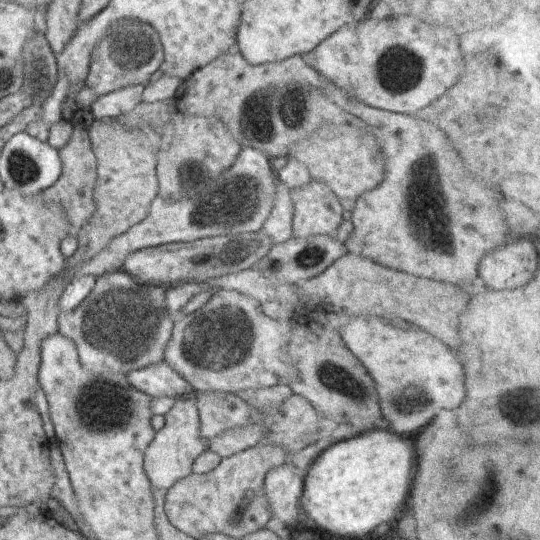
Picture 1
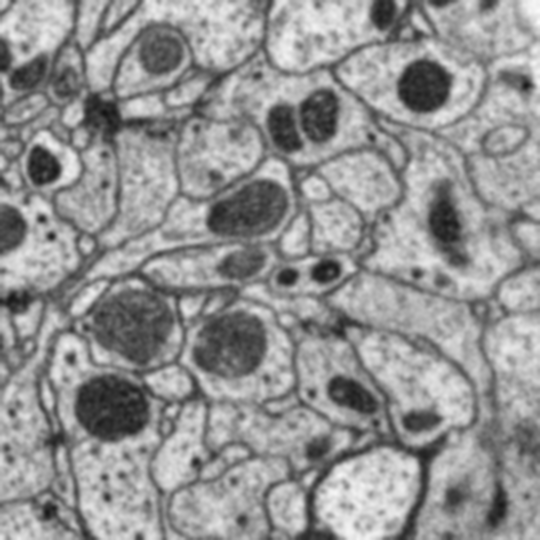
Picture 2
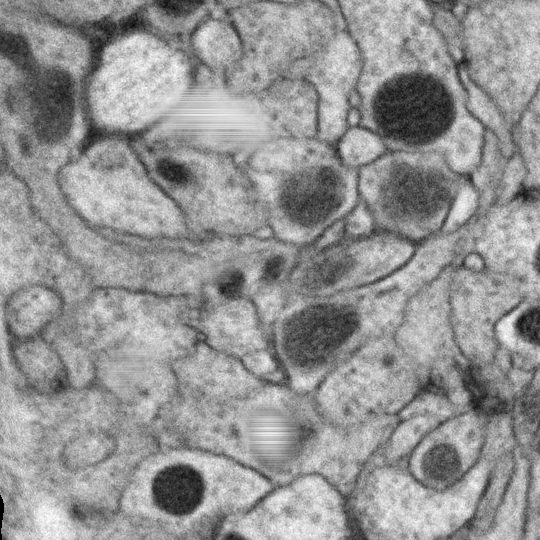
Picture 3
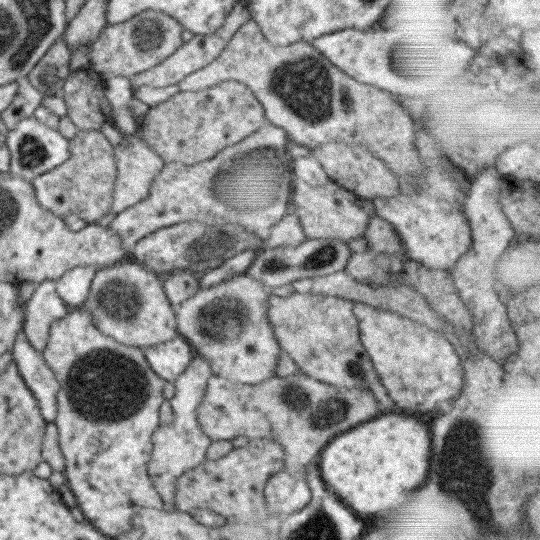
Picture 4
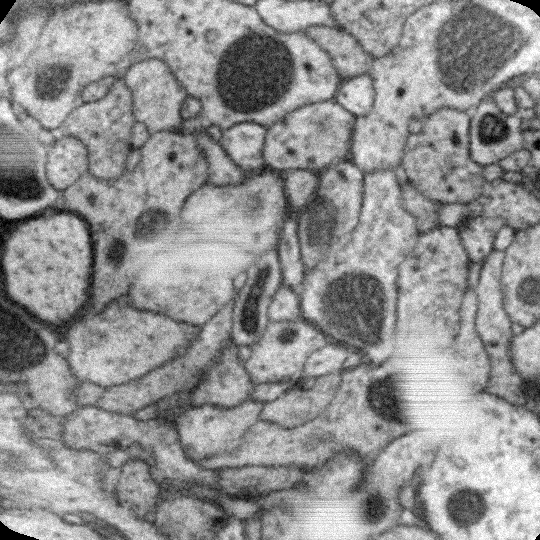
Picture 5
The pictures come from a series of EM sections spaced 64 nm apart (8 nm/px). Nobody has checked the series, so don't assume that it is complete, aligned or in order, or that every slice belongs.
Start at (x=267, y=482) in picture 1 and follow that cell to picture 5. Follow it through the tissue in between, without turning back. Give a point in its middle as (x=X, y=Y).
(x=66, y=159)

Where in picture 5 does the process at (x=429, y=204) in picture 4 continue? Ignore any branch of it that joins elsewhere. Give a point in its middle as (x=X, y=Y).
(x=208, y=430)

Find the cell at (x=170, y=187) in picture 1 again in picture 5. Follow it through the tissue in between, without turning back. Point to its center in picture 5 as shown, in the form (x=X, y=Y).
(x=432, y=281)

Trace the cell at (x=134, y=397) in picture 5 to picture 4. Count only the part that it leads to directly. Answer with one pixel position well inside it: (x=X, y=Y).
(x=404, y=302)

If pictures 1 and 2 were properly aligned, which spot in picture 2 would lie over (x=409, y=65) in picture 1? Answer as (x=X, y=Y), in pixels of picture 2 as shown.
(x=436, y=83)

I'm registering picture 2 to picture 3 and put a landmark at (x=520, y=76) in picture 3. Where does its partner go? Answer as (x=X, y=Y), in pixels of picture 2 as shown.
(x=0, y=416)

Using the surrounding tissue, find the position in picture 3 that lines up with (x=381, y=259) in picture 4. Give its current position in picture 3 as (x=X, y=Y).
(x=169, y=286)

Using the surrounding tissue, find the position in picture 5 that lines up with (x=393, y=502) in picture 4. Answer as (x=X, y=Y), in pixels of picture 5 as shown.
(x=6, y=254)

